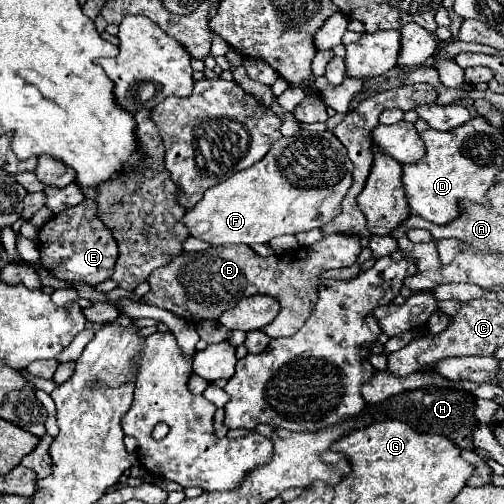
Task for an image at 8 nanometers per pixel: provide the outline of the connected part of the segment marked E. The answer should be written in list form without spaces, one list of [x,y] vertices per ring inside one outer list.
[[[92,198],[82,200],[78,206],[68,208],[48,220],[38,234],[40,240],[40,262],[50,268],[50,272],[64,282],[86,282],[96,286],[112,276],[118,244],[112,232],[98,220],[96,202]]]

